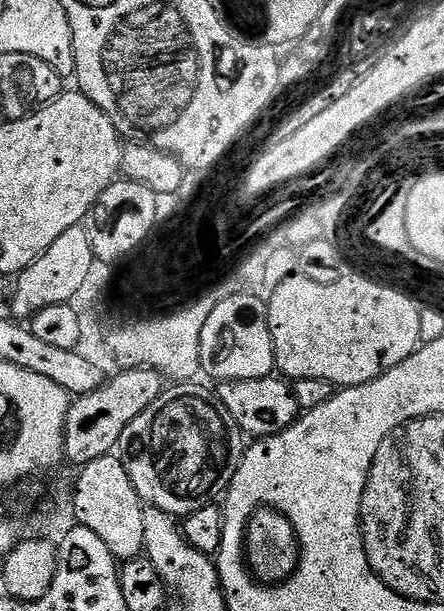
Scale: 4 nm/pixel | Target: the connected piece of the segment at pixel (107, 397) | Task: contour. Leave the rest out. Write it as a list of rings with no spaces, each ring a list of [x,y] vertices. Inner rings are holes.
[[[128,368],[117,372],[118,376],[106,379],[99,390],[76,397],[69,405],[65,423],[65,460],[84,466],[95,458],[110,455],[120,442],[123,430],[151,406],[163,394],[163,377],[150,368]]]

